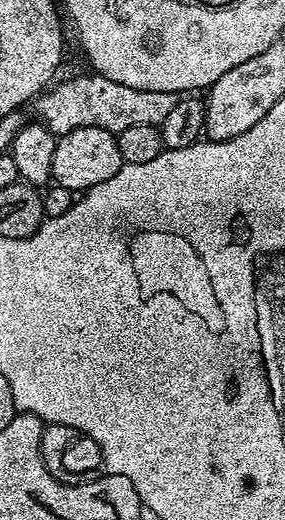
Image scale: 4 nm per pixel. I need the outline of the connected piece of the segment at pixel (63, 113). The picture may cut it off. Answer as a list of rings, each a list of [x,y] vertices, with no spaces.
[[[87,74],[88,76],[72,76],[69,80],[53,83],[50,90],[45,90],[36,97],[35,119],[45,124],[58,138],[65,136],[70,130],[82,130],[86,126],[98,126],[117,133],[126,130],[129,126],[154,126],[159,128],[162,122],[166,122],[167,115],[175,106],[178,96],[174,92],[163,90],[134,90],[134,86],[122,86],[122,82],[110,82],[110,78]]]

